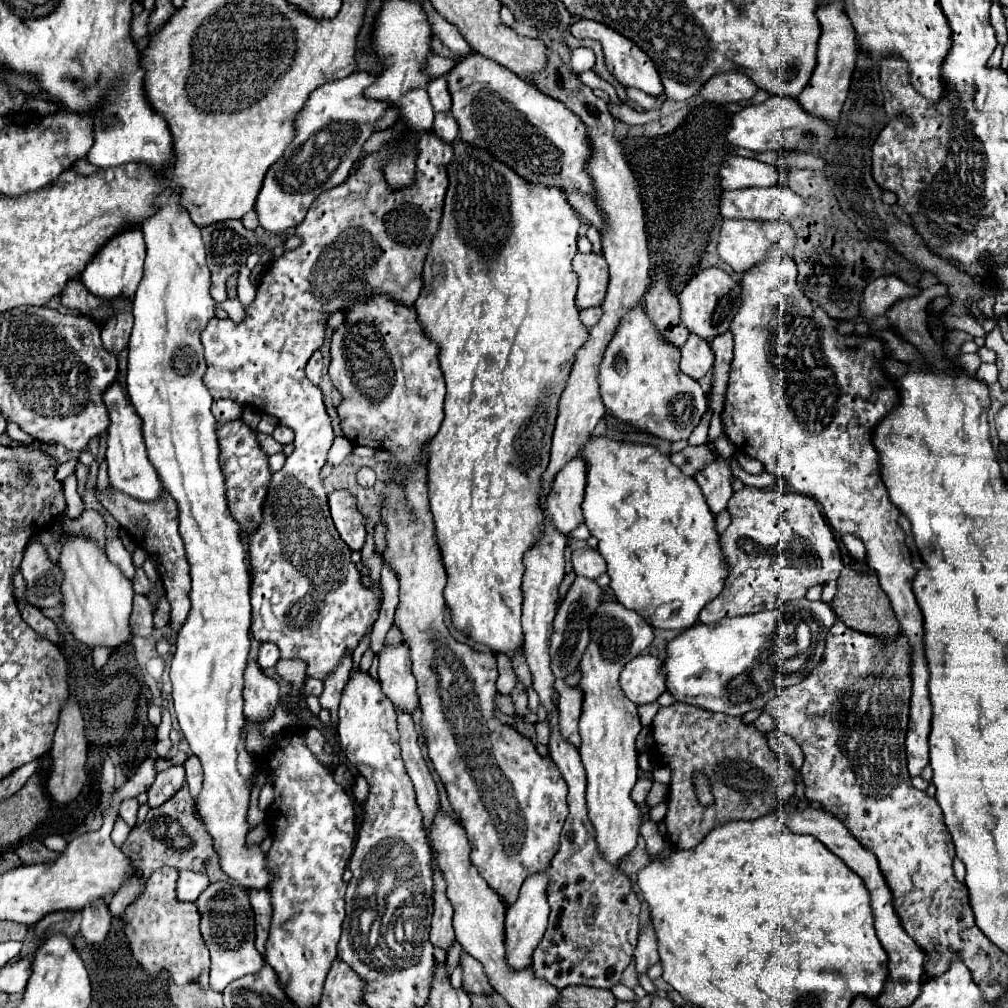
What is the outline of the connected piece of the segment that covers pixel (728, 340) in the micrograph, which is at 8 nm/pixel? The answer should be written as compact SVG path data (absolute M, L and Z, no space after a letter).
M725 332L717 338L711 340L713 352L715 352L715 364L713 364L713 398L711 398L711 408L715 412L723 410L723 400L725 400L725 388L727 388L727 376L731 370L731 360L733 360L733 334Z

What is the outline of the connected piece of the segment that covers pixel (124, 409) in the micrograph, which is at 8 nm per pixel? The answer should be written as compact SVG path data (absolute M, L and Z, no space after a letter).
M113 384L105 392L105 404L109 408L109 418L111 418L111 426L107 430L107 464L109 464L111 486L115 490L119 490L121 494L137 498L141 502L151 502L151 504L157 502L161 498L163 486L161 486L157 472L149 464L149 458L145 452L145 444L143 444L143 436L141 436L141 418L131 408L131 404L119 384Z

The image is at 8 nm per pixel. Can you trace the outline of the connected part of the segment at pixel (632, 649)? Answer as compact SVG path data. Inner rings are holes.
M605 602L591 620L591 644L587 646L583 660L581 660L581 682L579 688L585 694L583 700L583 714L579 720L579 734L581 734L581 746L579 754L583 760L583 766L587 770L587 810L589 810L589 820L595 828L595 840L597 840L597 850L599 854L613 866L619 866L623 858L637 846L639 838L639 828L643 824L643 812L639 806L631 800L631 790L637 782L637 750L635 750L635 738L641 730L637 706L625 698L619 686L619 674L621 668L635 658L641 650L645 650L653 640L653 628L647 624L637 612L631 612L623 608L617 602Z

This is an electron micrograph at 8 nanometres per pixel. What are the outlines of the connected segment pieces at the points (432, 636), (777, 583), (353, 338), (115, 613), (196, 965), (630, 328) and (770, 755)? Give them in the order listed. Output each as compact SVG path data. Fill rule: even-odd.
M415 468L417 472L413 476L407 478L407 484L405 488L399 488L397 484L391 482L391 472L389 472L389 478L387 478L387 490L385 490L385 500L383 500L383 508L381 508L381 516L383 520L387 522L389 530L387 530L387 548L383 552L383 558L389 562L389 566L397 572L399 576L399 606L397 606L397 612L395 612L395 624L401 628L401 632L405 634L405 642L409 644L411 648L411 660L413 660L413 674L417 678L417 694L419 694L419 700L421 700L421 712L423 712L423 718L421 718L421 724L423 724L423 736L425 736L425 742L427 742L427 748L429 748L429 758L437 770L437 774L441 776L443 784L445 784L445 790L449 794L449 802L453 806L453 812L457 814L459 822L463 824L465 832L467 832L467 838L469 838L469 844L471 844L471 862L475 864L475 868L479 870L481 878L489 884L489 888L493 888L505 904L511 904L517 900L519 896L519 888L523 884L523 880L537 872L537 870L545 870L551 862L551 858L555 856L555 852L559 850L559 832L563 828L563 822L567 818L567 784L561 776L561 772L557 770L557 766L553 764L553 760L549 756L539 756L539 752L535 750L535 746L531 744L531 740L523 738L515 728L503 724L495 712L497 712L497 706L495 706L495 696L497 696L497 660L491 652L479 652L475 648L471 648L469 644L461 644L457 642L449 632L447 632L447 626L443 622L443 614L445 614L445 600L443 600L443 588L445 588L445 570L443 570L443 564L441 564L441 556L439 556L439 546L435 542L435 534L433 534L433 520L431 520L431 514L429 514L429 508L427 508L427 486L425 486L425 468Z
M743 486L741 490L733 492L731 500L729 500L729 506L727 506L727 512L731 514L731 524L729 528L723 532L721 536L721 550L723 550L723 558L725 558L725 564L727 564L727 578L725 578L725 588L723 592L711 600L703 610L701 610L701 616L699 620L703 624L715 624L723 618L735 618L735 616L745 616L745 614L757 614L757 612L763 612L763 610L773 610L773 608L779 608L783 602L789 602L789 600L797 600L797 598L803 598L805 592L815 586L815 584L827 584L829 580L837 580L837 576L841 574L841 568L843 568L843 560L841 560L841 552L839 552L839 546L835 542L835 536L825 520L825 516L821 514L817 502L811 498L811 496L805 496L805 494L797 494L797 492L789 492L789 490L761 490L761 488L755 488L755 486Z
M375 296L351 306L349 312L345 312L343 328L333 332L329 364L331 382L343 396L341 406L337 408L343 434L353 444L389 450L395 454L397 462L413 466L421 458L417 456L421 446L439 430L443 422L445 380L439 370L437 352L437 344L421 334L415 308L395 304L387 296Z
M73 536L71 542L65 544L59 556L59 566L65 572L65 580L61 584L63 592L63 620L73 632L73 636L91 648L97 644L121 646L129 642L129 614L133 602L133 586L117 566L113 566L107 556L97 548L93 540L85 540Z
M161 868L151 874L143 894L123 914L123 932L133 958L149 976L167 970L175 984L197 984L199 976L211 966L209 950L199 932L201 916L197 906L177 900L177 874L175 868Z
M643 304L629 308L599 366L599 388L609 414L671 442L689 438L707 410L707 398L699 382L679 370L679 360L681 350L653 328Z
M675 702L673 706L661 706L653 718L653 738L655 738L655 756L657 760L665 760L665 764L673 770L671 790L669 790L669 812L665 816L667 834L677 848L693 848L697 846L707 832L721 822L729 820L757 820L765 814L773 814L777 806L789 802L795 796L795 770L781 760L767 744L767 736L755 728L755 724L745 724L741 716L725 716L721 712L705 712L705 708L697 708L693 704ZM701 770L711 780L711 792L715 802L711 806L701 806L693 792L693 772Z

